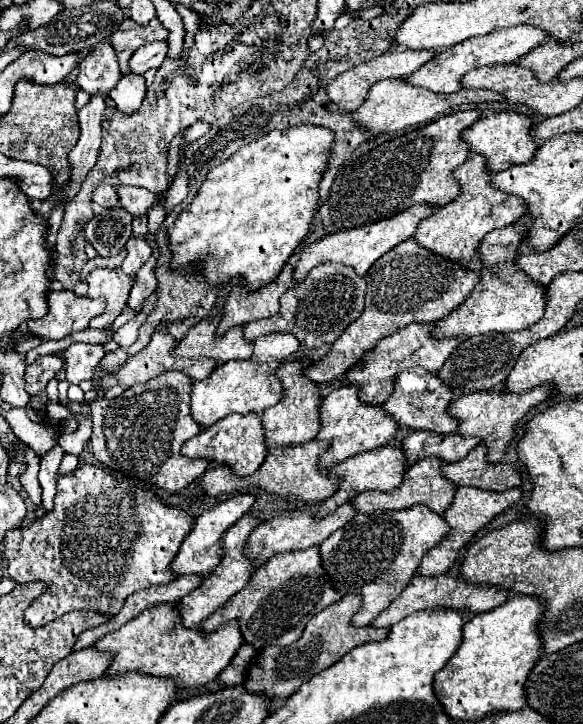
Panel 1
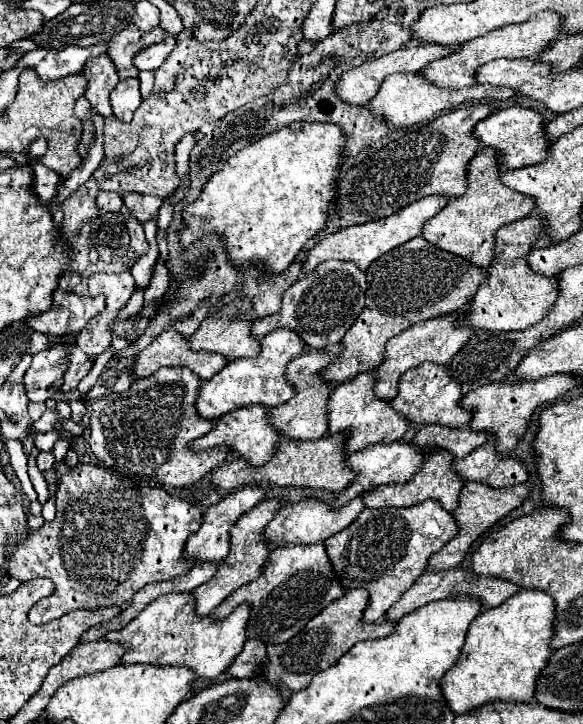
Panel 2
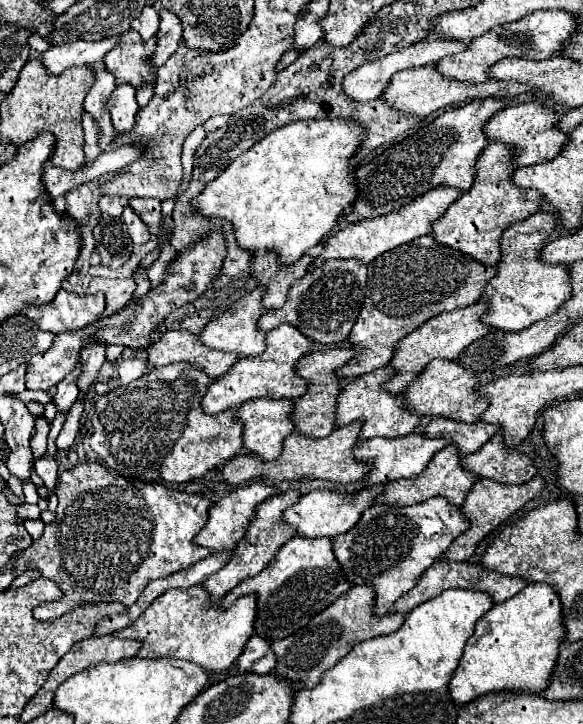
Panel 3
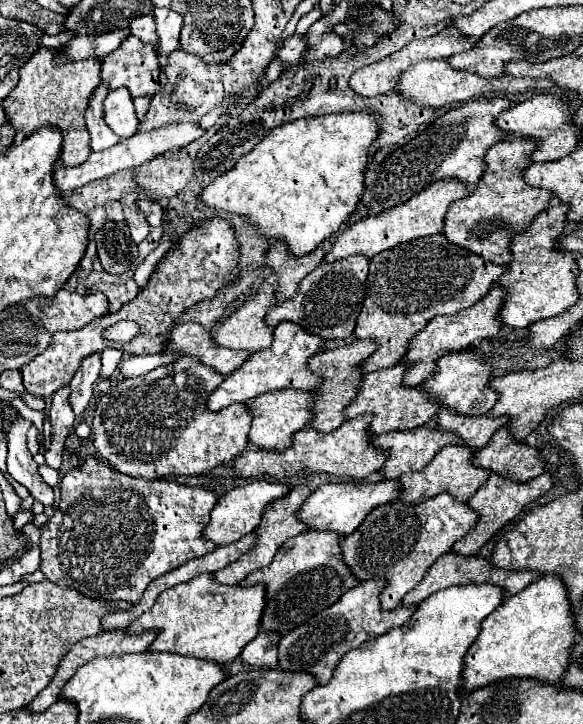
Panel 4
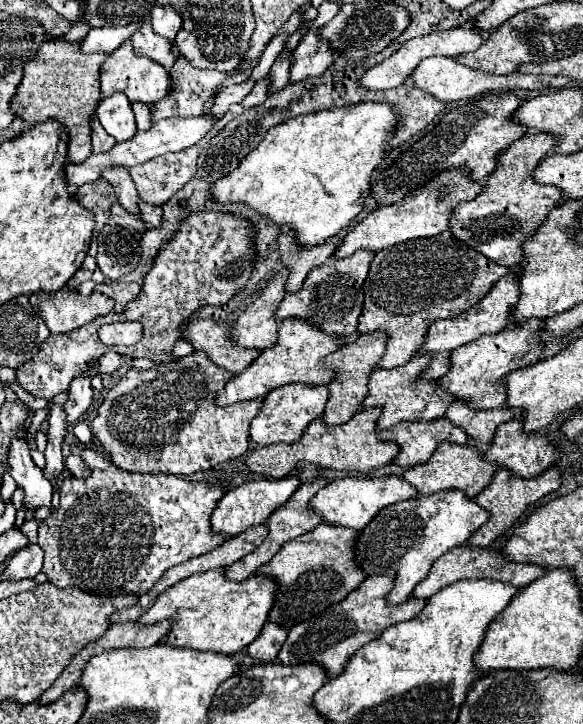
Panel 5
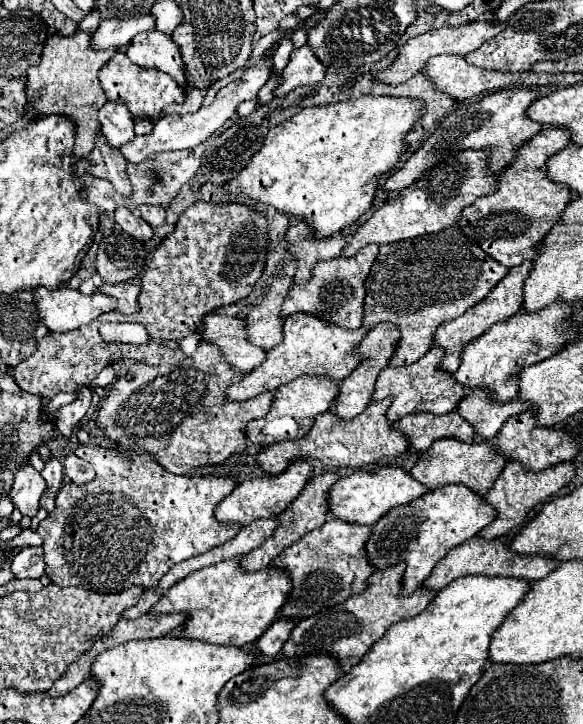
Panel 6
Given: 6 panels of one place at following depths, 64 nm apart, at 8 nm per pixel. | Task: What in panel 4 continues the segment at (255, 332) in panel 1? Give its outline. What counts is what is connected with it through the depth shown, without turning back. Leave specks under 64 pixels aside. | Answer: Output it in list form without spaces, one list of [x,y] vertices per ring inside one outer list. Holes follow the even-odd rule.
[[[360,254],[336,262],[322,262],[300,282],[300,292],[294,298],[276,304],[268,312],[266,324],[278,326],[282,320],[292,320],[324,340],[348,338],[354,332],[356,318],[362,308],[366,276],[368,276],[368,258]]]

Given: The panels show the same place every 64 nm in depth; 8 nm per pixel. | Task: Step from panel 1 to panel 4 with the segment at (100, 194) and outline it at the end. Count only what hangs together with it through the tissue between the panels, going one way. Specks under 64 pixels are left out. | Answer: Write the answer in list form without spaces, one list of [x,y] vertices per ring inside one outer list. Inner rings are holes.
[[[118,200],[108,202],[104,208],[106,208],[106,212],[108,212],[108,218],[110,218],[110,220],[114,220],[114,222],[124,222],[124,220],[126,220],[126,218],[124,218],[124,212],[122,212],[122,206],[120,206],[120,202],[118,202]]]

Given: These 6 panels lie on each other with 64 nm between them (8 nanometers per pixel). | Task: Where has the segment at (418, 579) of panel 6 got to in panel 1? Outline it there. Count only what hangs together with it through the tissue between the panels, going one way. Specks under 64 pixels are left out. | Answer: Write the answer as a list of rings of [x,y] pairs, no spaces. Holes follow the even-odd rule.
[[[424,504],[408,510],[380,510],[372,514],[356,514],[344,528],[330,534],[322,544],[322,564],[334,588],[340,594],[360,592],[364,598],[362,608],[352,618],[356,626],[368,626],[372,620],[392,604],[396,596],[416,576],[424,554],[440,544],[450,532],[442,514],[432,512]]]

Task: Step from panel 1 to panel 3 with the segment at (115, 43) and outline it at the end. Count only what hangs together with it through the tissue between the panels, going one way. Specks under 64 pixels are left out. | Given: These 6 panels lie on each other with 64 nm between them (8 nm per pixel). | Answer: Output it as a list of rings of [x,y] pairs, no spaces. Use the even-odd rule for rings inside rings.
[[[128,30],[120,36],[120,44],[104,56],[104,66],[114,74],[116,86],[130,84],[136,90],[148,84],[156,84],[154,66],[146,66],[156,50],[156,38],[142,40],[136,30]]]

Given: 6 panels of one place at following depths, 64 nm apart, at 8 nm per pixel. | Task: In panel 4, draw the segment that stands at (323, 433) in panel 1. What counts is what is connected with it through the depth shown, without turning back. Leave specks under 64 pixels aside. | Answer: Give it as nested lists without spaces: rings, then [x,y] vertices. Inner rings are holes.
[[[400,362],[400,364],[396,364],[394,368],[388,368],[388,370],[376,370],[376,372],[364,374],[364,380],[360,384],[360,394],[346,408],[346,416],[356,418],[358,414],[372,412],[374,414],[374,420],[370,424],[372,434],[390,432],[390,430],[396,430],[396,428],[410,430],[410,428],[416,428],[420,424],[430,422],[438,414],[440,404],[432,404],[432,400],[428,400],[428,396],[424,396],[424,392],[420,392],[420,388],[402,386],[402,376],[408,368],[412,368],[412,364],[402,364]]]

